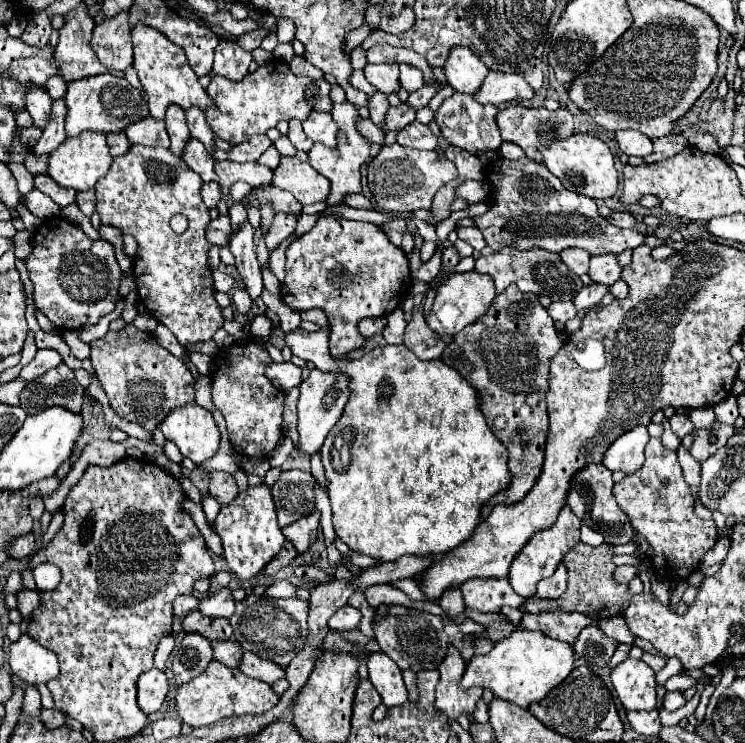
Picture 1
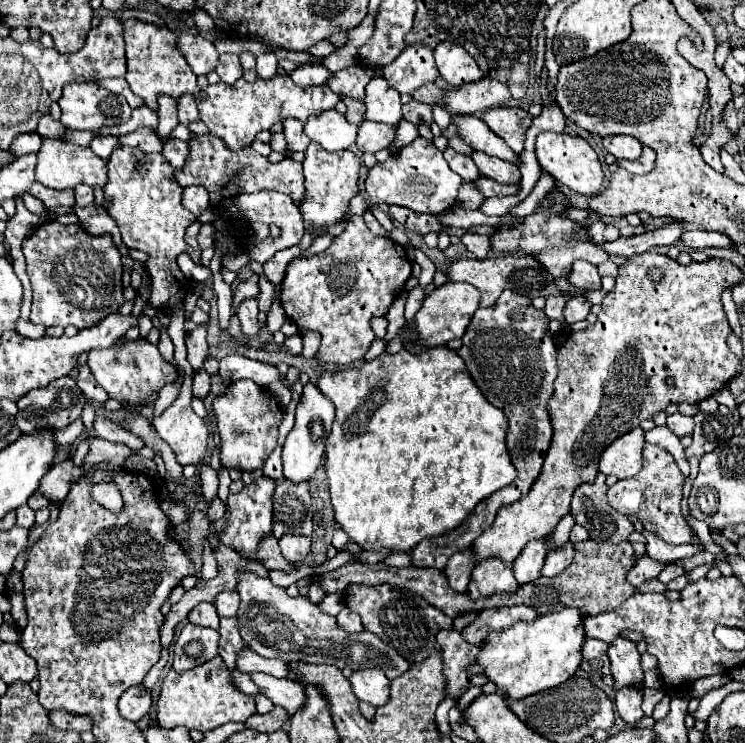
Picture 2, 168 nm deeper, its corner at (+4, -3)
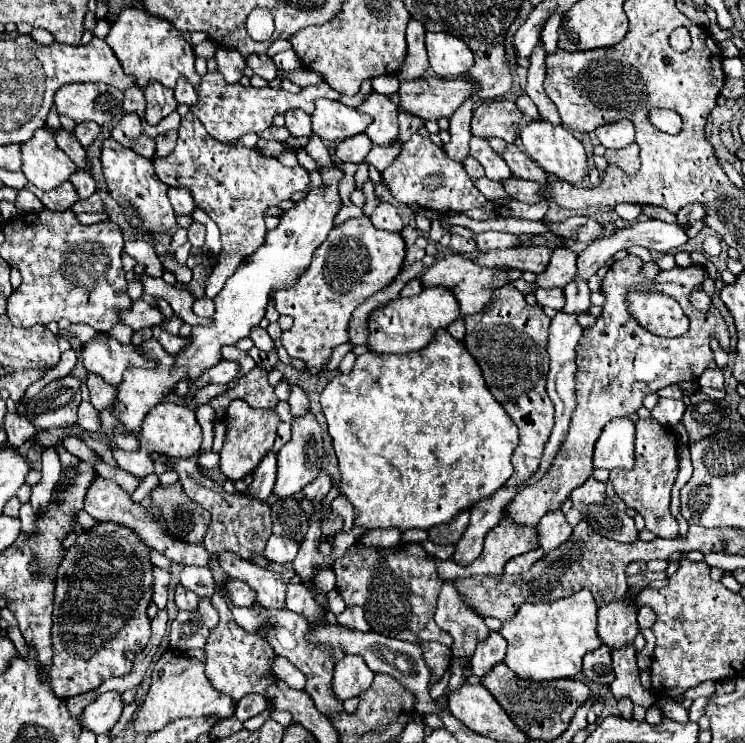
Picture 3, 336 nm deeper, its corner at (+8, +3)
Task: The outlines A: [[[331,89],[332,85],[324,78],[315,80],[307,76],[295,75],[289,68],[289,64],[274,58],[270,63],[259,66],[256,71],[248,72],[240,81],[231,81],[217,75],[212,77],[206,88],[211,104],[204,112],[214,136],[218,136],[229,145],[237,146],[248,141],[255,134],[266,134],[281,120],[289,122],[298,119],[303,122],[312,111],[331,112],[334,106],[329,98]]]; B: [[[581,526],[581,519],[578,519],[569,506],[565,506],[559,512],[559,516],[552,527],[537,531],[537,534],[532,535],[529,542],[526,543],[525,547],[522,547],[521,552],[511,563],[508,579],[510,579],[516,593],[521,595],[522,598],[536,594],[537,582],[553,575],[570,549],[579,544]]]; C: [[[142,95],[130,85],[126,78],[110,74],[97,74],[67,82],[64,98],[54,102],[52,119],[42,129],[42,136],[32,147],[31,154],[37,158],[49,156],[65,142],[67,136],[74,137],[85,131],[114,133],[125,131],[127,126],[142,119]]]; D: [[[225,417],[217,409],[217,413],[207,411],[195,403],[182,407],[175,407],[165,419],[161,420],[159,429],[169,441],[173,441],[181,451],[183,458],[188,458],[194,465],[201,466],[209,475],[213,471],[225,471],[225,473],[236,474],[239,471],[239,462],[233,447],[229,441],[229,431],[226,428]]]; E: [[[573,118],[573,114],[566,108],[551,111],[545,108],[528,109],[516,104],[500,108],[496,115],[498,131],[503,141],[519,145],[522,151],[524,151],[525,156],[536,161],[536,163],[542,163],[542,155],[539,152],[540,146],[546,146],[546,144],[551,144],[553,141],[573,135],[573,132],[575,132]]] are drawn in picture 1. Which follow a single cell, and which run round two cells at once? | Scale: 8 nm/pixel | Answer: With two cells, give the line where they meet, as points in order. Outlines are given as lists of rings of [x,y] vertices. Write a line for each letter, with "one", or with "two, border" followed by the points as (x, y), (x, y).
A: one
B: one
C: two, border (64, 98), (64, 128), (67, 135)
D: two, border (213, 415), (212, 417), (219, 432), (219, 445), (214, 454), (201, 465)
E: one

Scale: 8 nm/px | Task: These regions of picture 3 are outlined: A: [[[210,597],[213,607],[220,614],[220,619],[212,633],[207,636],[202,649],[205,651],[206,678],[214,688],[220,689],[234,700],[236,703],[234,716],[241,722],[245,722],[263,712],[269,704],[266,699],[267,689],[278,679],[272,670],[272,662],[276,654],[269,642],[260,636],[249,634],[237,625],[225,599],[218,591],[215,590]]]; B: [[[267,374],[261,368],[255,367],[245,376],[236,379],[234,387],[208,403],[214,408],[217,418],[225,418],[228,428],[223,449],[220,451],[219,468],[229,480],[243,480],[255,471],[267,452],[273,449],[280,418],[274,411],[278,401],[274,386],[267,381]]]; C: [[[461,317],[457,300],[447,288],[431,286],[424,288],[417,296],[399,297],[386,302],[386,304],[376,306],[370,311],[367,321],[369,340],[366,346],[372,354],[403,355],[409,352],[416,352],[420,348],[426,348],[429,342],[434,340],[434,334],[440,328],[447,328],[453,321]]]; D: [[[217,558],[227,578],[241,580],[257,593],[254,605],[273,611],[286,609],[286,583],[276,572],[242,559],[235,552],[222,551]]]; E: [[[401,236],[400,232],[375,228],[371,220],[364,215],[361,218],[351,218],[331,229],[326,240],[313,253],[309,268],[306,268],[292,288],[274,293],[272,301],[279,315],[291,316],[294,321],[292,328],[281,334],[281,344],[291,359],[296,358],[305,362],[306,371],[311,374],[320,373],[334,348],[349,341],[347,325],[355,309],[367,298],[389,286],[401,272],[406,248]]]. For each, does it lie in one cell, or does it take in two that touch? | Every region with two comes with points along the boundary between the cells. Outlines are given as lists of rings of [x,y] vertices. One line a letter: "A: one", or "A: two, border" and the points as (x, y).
A: two, border (265, 697), (259, 694), (248, 694), (236, 703)
B: two, border (273, 410), (270, 408), (252, 407), (243, 399), (236, 398), (225, 409), (225, 417)
C: one
D: one
E: one

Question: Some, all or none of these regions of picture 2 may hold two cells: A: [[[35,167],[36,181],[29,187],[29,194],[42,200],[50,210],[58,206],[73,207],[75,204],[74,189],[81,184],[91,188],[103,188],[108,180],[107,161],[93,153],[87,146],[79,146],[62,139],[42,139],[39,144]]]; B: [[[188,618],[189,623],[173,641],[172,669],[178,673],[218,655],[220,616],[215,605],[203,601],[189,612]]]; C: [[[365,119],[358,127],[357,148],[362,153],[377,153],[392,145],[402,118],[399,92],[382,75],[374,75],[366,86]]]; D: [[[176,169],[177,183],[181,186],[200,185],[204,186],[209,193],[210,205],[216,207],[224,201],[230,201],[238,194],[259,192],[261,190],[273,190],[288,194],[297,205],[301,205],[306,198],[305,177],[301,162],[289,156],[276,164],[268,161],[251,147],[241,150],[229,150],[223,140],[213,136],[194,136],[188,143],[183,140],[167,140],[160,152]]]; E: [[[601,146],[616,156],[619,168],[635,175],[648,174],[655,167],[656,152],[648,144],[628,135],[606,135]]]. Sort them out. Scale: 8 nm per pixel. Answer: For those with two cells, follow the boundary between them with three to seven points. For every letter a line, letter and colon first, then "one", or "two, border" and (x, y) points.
A: two, border (35, 181), (55, 189), (73, 189)
B: two, border (189, 623), (203, 625), (217, 629)
C: two, border (366, 121), (382, 121), (387, 124), (397, 125)
D: two, border (188, 143), (189, 153), (185, 163), (180, 169), (176, 170)
E: two, border (643, 144), (640, 155), (635, 159), (618, 159)

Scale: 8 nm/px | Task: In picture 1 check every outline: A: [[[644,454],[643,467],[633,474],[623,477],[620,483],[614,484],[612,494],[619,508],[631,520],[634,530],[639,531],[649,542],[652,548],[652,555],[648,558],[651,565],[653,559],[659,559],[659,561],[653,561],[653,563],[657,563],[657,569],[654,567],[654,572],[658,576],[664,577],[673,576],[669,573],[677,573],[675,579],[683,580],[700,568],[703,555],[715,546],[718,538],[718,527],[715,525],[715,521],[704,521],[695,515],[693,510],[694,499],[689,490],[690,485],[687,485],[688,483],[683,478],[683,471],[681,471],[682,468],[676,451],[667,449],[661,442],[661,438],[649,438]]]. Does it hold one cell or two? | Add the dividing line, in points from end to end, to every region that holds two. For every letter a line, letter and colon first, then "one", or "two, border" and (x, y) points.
A: one

